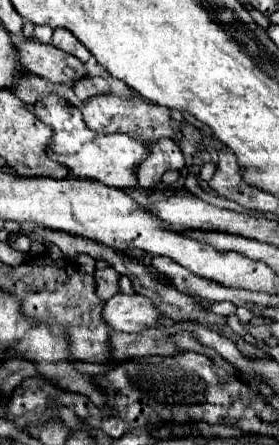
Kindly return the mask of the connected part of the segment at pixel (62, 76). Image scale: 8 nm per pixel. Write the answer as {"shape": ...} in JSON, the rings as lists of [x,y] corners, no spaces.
{"shape":[[[25,40],[17,44],[17,50],[21,50],[19,58],[27,72],[37,74],[53,84],[73,86],[77,80],[87,76],[85,66],[77,58],[55,46],[41,44],[39,40]]]}

